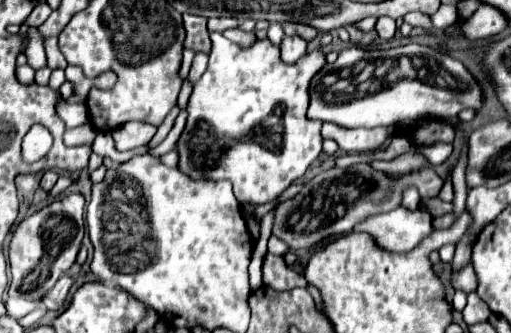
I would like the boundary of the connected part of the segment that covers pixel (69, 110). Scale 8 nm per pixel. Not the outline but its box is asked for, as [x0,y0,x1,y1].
[56,99,88,128]

